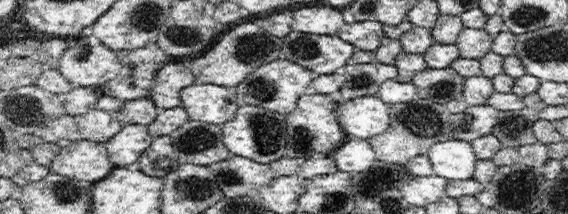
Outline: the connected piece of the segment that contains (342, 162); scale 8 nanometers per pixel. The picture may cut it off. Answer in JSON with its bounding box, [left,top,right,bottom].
[331,138,379,179]

